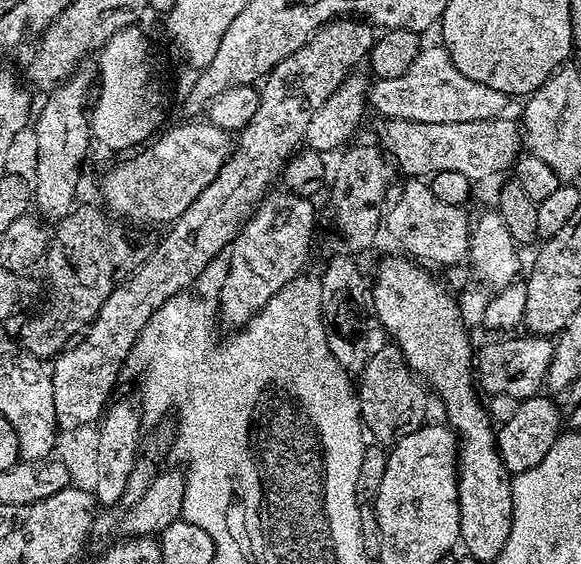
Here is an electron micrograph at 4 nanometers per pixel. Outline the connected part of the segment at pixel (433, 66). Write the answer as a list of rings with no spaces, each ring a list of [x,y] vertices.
[[[442,46],[436,48],[420,47],[417,59],[401,78],[375,80],[369,88],[369,104],[387,120],[412,120],[413,122],[477,122],[478,120],[493,120],[504,115],[509,104],[509,98],[489,86],[481,86],[481,82],[473,82],[473,78],[465,78],[457,66],[449,58],[447,49]]]

